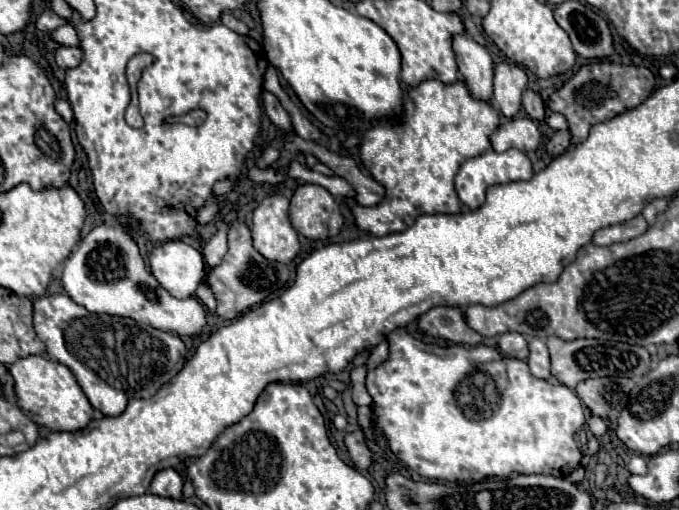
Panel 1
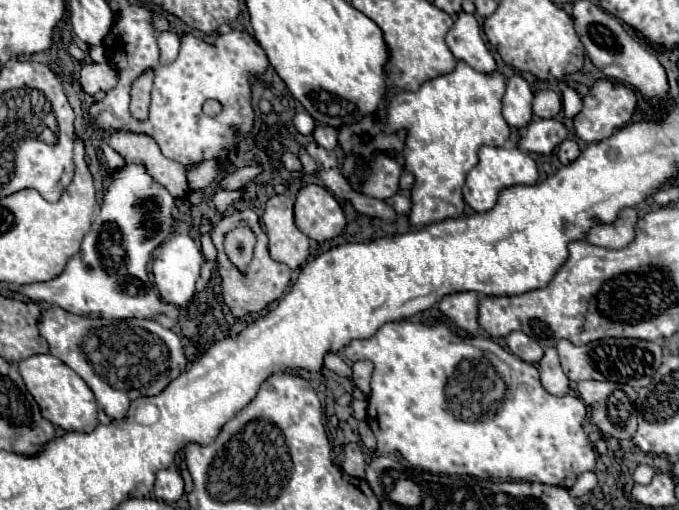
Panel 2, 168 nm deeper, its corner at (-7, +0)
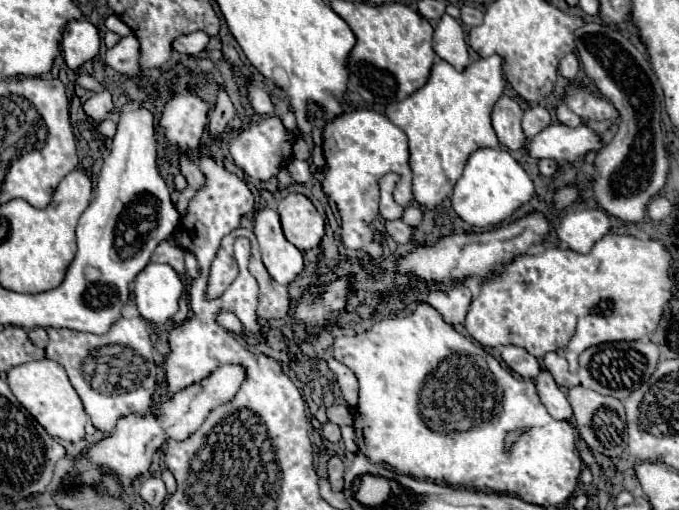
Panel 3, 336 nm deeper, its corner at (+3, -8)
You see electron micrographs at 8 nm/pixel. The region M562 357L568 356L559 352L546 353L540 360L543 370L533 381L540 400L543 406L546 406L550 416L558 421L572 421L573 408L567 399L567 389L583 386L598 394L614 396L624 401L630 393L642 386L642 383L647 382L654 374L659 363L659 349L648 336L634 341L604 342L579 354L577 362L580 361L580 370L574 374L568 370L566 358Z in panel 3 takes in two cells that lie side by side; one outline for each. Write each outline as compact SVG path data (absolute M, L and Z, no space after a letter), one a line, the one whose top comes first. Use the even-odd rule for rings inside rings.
M644 337L634 341L604 342L592 346L579 354L577 362L580 361L580 370L570 372L568 370L568 357L559 352L548 352L541 359L541 367L552 374L558 386L563 390L583 386L589 390L594 390L598 394L614 396L618 400L624 401L630 393L634 392L642 383L647 382L656 370L659 363L659 349L649 337Z
M546 369L533 380L540 400L550 416L558 421L572 421L573 408L568 402L566 390L561 389Z

